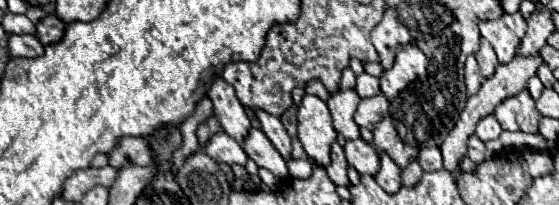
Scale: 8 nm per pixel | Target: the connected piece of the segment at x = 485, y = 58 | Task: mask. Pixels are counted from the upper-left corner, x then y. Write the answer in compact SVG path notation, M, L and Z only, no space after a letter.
M481 40L481 48L479 52L475 54L477 62L479 62L479 68L481 68L481 74L487 78L487 76L493 76L495 68L499 66L499 60L491 48L491 44L487 44L487 40Z

